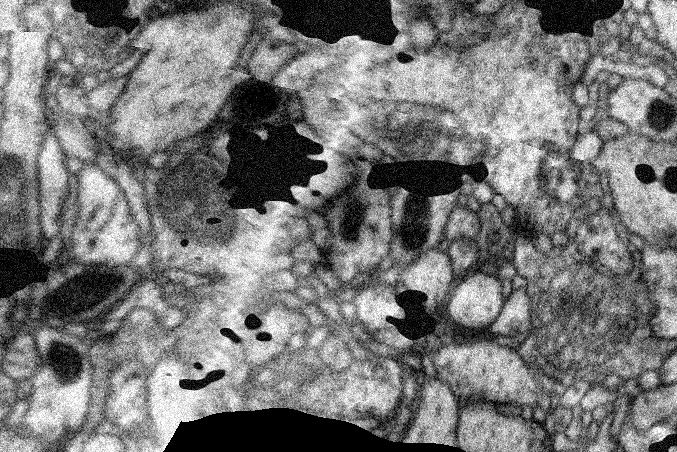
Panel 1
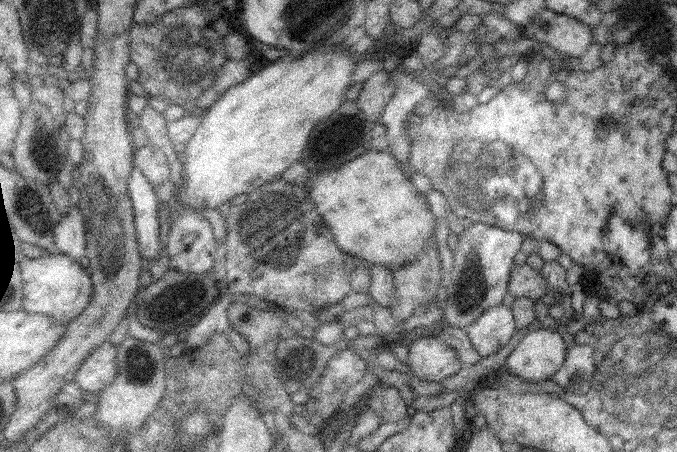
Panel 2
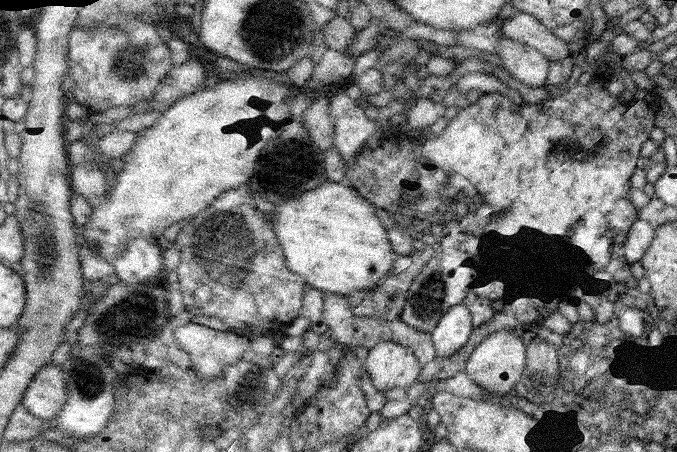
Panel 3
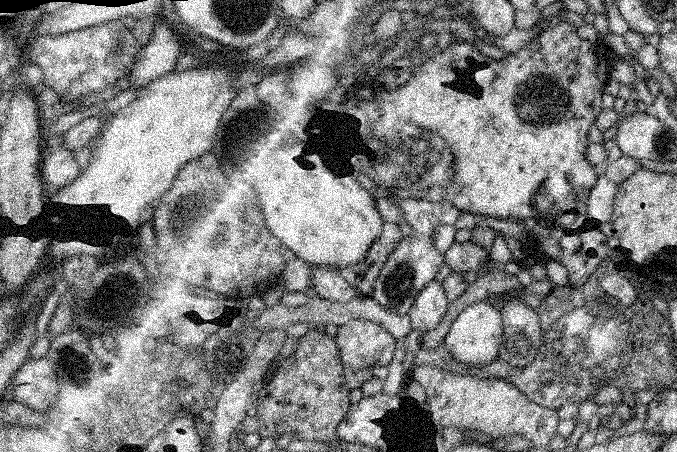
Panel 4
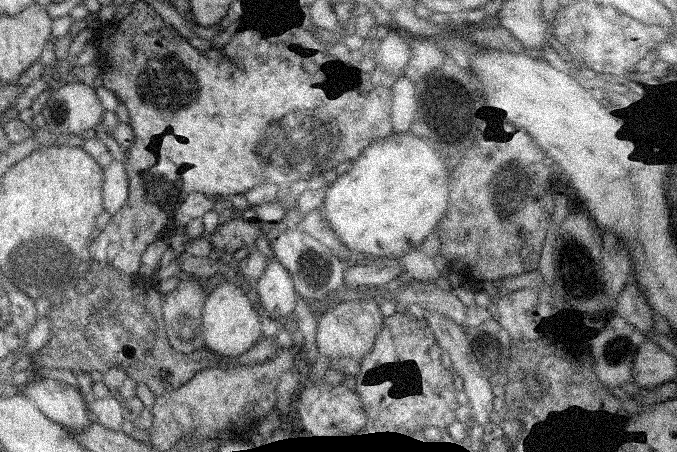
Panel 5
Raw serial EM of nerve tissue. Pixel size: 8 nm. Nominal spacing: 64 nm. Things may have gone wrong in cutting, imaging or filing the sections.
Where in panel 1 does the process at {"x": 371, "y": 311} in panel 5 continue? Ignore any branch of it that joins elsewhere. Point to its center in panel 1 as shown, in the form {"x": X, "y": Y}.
{"x": 377, "y": 308}

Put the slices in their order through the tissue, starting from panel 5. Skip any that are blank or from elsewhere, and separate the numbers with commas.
5, 4, 3, 2, 1

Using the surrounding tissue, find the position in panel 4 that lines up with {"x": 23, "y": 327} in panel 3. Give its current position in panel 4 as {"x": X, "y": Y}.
{"x": 3, "y": 321}

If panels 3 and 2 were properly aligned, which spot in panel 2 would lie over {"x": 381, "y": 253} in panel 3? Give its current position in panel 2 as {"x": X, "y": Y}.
{"x": 429, "y": 232}

